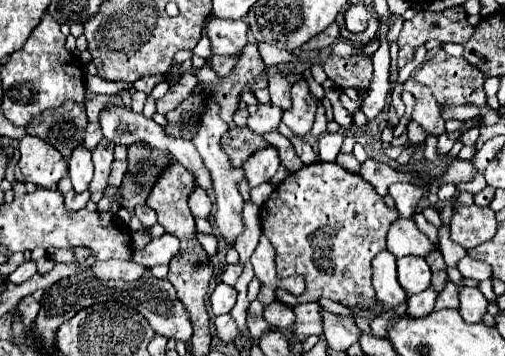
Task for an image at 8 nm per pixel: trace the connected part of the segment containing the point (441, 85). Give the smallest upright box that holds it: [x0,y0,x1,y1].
[415,49,487,107]

